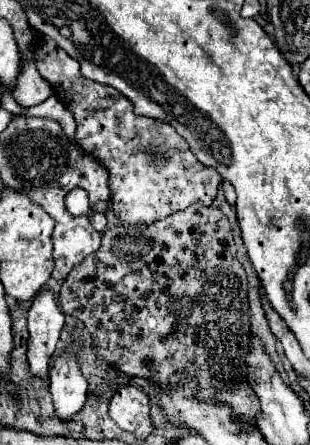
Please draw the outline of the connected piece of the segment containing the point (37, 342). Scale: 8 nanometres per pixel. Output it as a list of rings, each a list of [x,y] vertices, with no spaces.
[[[41,289],[33,299],[27,315],[29,327],[29,349],[27,359],[31,365],[31,373],[49,383],[47,371],[49,361],[59,341],[59,333],[63,329],[63,311],[57,305],[57,299],[51,289]]]

